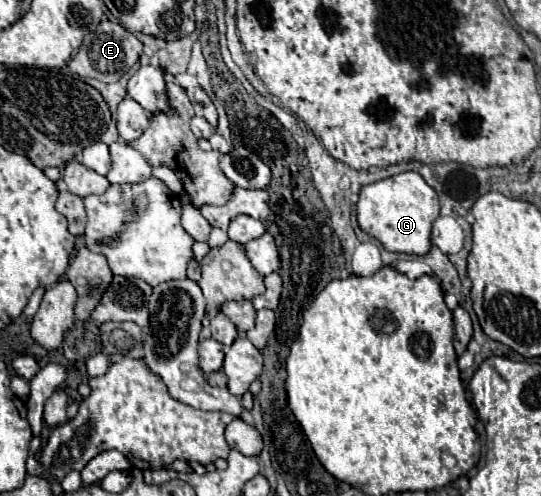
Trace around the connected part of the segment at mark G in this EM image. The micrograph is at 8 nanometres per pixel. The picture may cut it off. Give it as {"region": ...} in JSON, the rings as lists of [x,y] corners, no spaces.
{"region":[[[406,171],[360,189],[358,223],[362,231],[376,237],[386,251],[426,255],[430,251],[430,231],[432,223],[440,215],[436,191],[422,179],[420,173]]]}

